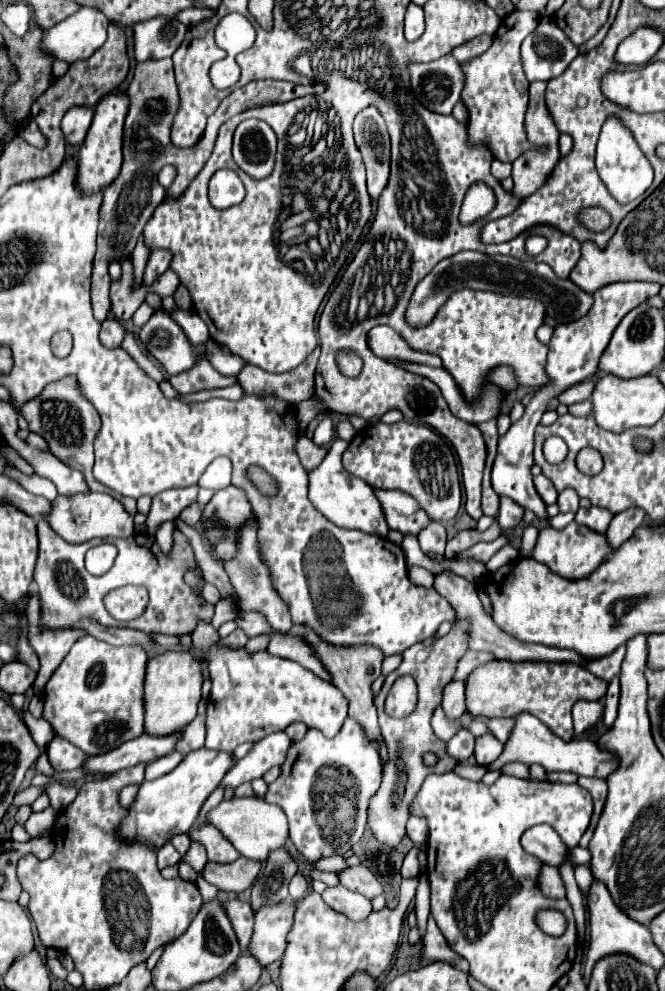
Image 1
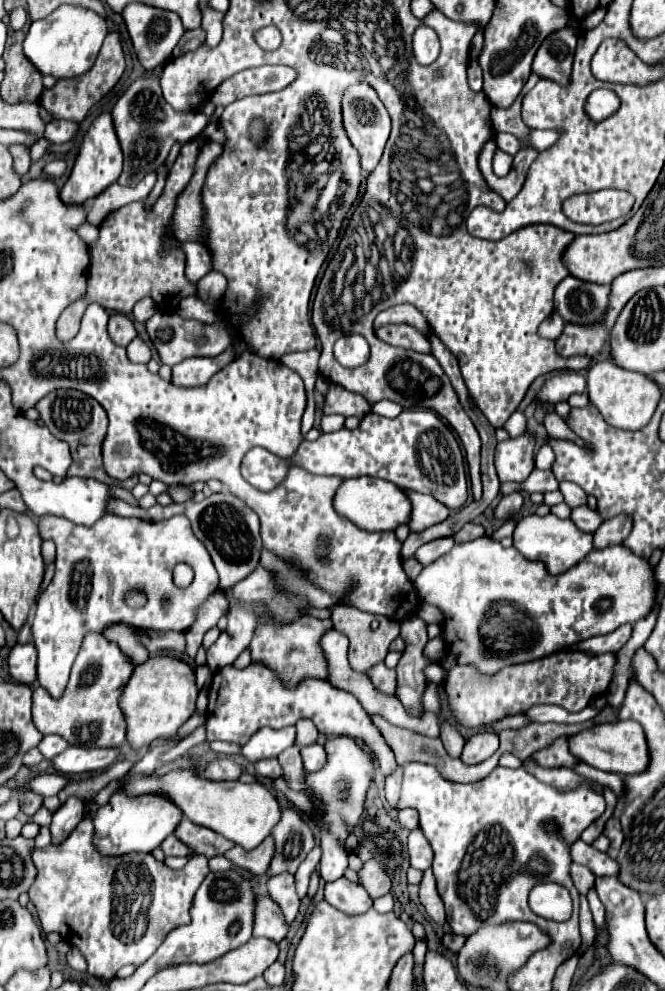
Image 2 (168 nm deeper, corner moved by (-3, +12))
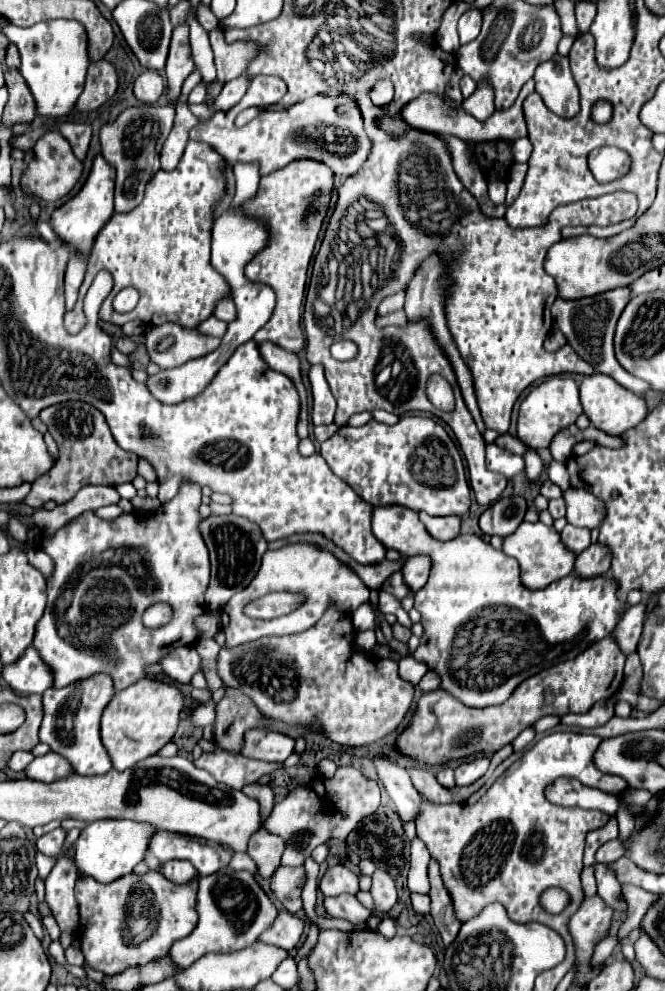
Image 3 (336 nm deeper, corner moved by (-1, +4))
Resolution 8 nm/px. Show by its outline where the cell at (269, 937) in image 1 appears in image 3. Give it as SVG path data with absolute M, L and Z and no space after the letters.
M277 868L277 872L271 876L271 892L281 902L281 906L297 914L301 910L301 886L305 882L305 868Z

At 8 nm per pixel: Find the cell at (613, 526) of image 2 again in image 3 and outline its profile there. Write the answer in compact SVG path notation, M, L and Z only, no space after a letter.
M595 542L589 548L585 548L581 554L577 554L575 560L575 574L579 576L601 576L611 570L611 552L603 548L603 544Z

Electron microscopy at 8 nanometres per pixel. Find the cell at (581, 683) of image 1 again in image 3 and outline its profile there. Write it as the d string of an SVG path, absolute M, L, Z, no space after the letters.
M605 638L591 644L577 658L523 680L509 700L499 706L469 708L441 688L427 692L417 702L417 712L411 724L399 736L399 750L427 764L465 758L469 754L493 754L543 716L565 716L571 712L583 714L595 702L611 698L621 688L623 664L625 656L617 644L611 638Z

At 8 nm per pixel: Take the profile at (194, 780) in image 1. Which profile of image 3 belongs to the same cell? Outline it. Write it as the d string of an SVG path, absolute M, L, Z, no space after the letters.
M97 820L85 826L79 840L75 842L75 866L79 874L93 876L97 882L113 882L129 872L143 860L151 836L155 836L151 824L139 824L135 820Z

